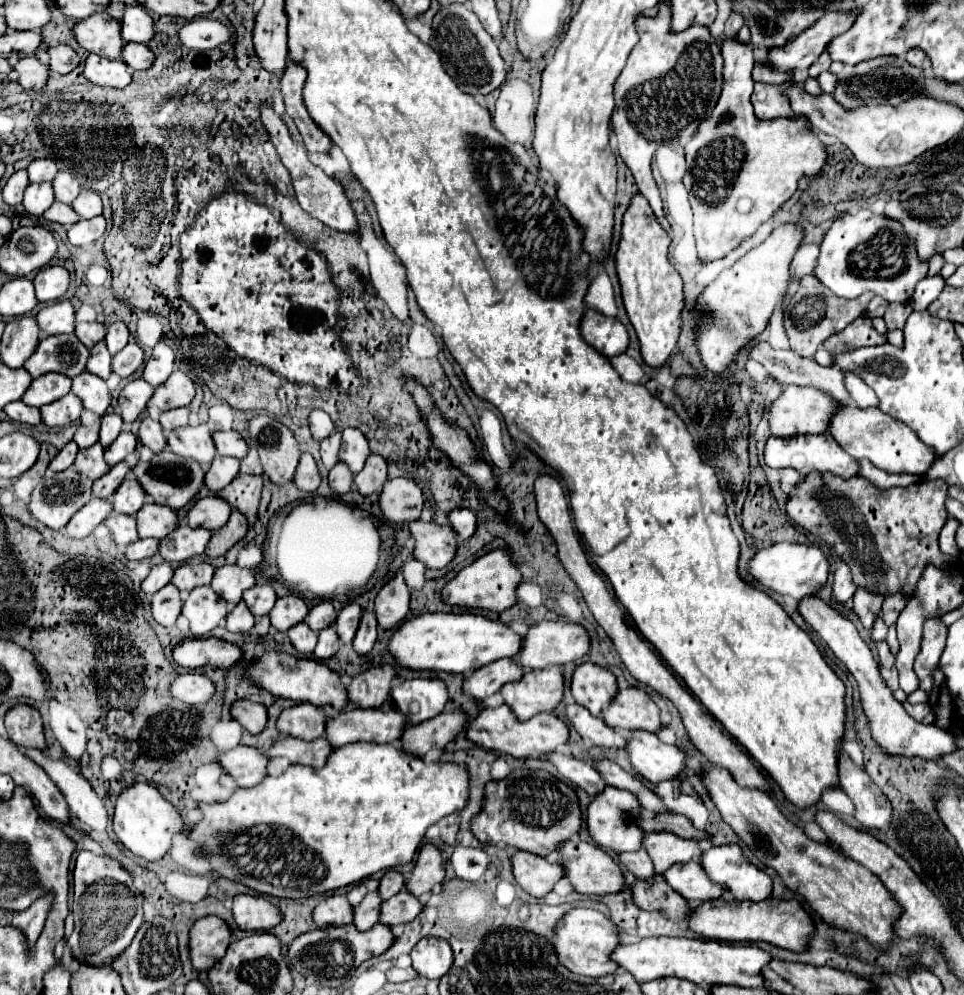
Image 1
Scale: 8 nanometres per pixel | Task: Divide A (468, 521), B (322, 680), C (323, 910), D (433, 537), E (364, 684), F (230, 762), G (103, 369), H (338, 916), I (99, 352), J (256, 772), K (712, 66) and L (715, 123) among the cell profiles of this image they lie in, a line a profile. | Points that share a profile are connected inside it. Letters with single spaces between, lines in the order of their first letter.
A
B
C H
D
E
F J
G I
K
L

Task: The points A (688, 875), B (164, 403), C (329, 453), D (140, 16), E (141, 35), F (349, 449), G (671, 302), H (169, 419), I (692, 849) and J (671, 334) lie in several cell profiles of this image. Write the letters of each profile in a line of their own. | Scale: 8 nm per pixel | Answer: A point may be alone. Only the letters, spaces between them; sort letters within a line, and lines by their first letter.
A
B
C
D E
F
G J
H
I

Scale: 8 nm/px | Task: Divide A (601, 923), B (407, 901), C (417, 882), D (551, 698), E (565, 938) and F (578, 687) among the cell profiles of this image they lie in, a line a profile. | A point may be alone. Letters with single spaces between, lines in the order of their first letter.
A E
B
C
D
F

